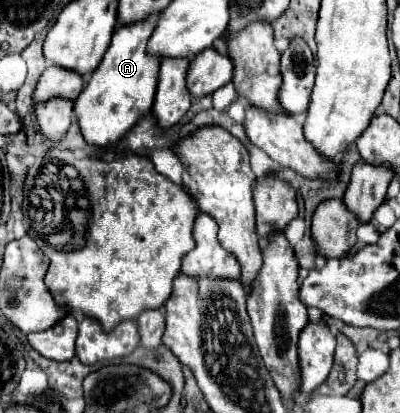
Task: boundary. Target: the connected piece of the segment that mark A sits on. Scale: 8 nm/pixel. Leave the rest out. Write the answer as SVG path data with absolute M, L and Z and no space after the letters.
M149 17L145 21L135 21L115 29L113 41L99 67L89 75L85 89L75 99L75 113L87 143L97 147L117 143L151 109L161 63L159 57L147 53L147 41L155 25L155 17Z

